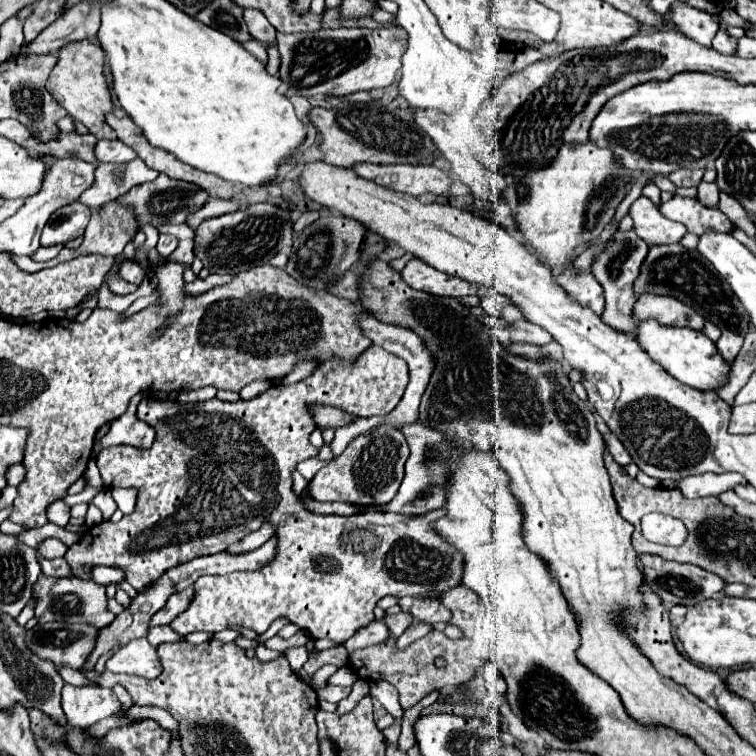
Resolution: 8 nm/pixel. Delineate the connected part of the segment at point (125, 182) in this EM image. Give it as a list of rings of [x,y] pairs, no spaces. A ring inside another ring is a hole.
[[[140,157],[132,159],[130,163],[106,163],[106,167],[100,165],[100,173],[96,173],[94,185],[88,187],[84,195],[80,195],[80,201],[90,209],[96,209],[122,197],[128,193],[128,189],[146,181],[154,181],[156,177],[158,173],[146,167]]]

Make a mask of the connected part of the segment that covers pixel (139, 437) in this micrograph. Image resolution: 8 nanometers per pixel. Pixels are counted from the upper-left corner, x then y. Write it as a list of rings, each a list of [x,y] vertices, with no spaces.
[[[142,393],[132,397],[124,415],[112,421],[106,437],[94,445],[94,453],[110,445],[134,445],[142,449],[148,449],[152,445],[152,439],[155,439],[155,429],[136,417],[136,407],[140,399],[142,399]]]

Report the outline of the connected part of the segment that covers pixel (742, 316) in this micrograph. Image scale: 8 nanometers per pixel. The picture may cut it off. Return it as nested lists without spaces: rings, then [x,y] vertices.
[[[680,243],[652,245],[640,267],[640,275],[634,281],[634,293],[636,297],[640,297],[642,293],[678,297],[678,301],[684,301],[686,305],[696,309],[704,319],[718,325],[718,329],[722,331],[722,337],[716,341],[716,347],[720,349],[726,361],[732,363],[736,359],[744,343],[744,335],[750,327],[748,311],[744,309],[744,305],[740,305],[730,285],[712,269],[712,265],[708,265],[708,261],[704,261],[704,257],[698,251],[688,251]]]

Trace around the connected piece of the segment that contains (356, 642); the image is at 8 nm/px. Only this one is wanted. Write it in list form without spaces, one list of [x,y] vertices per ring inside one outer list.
[[[374,619],[370,625],[366,625],[366,629],[362,629],[362,631],[358,629],[358,633],[354,633],[352,639],[344,645],[346,645],[348,653],[352,653],[356,649],[364,649],[364,647],[370,647],[370,645],[382,643],[382,641],[388,639],[388,635],[390,635],[390,631],[388,631],[386,623],[380,621],[380,619]]]

